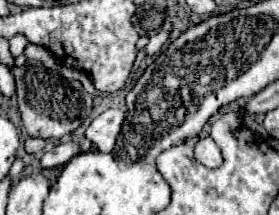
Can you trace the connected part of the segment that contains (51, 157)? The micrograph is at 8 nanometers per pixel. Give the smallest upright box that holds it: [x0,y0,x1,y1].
[40,141,82,169]

